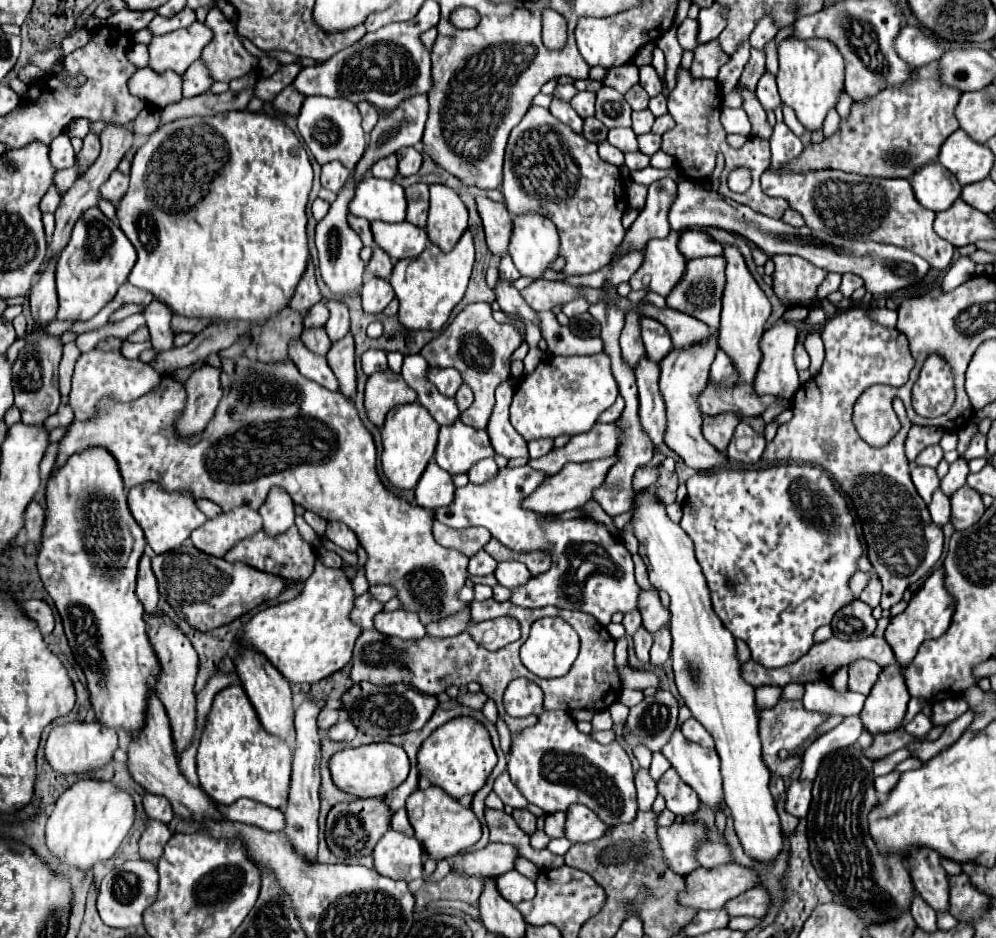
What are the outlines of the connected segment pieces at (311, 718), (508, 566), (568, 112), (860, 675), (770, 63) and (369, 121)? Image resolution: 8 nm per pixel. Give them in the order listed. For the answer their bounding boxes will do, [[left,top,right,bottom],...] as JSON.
[[283,700,323,860],[495,560,531,588],[549,96,583,132],[848,660,879,696],[765,39,779,75],[357,102,379,134]]

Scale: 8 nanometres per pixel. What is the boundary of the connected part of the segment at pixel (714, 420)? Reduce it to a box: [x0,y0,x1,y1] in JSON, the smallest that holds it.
[703,414,739,452]

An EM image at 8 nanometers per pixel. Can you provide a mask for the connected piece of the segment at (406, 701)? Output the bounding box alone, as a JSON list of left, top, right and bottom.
[341,682,437,736]

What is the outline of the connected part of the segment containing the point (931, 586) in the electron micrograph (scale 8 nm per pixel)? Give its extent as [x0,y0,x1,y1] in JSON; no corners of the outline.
[885,568,955,666]

